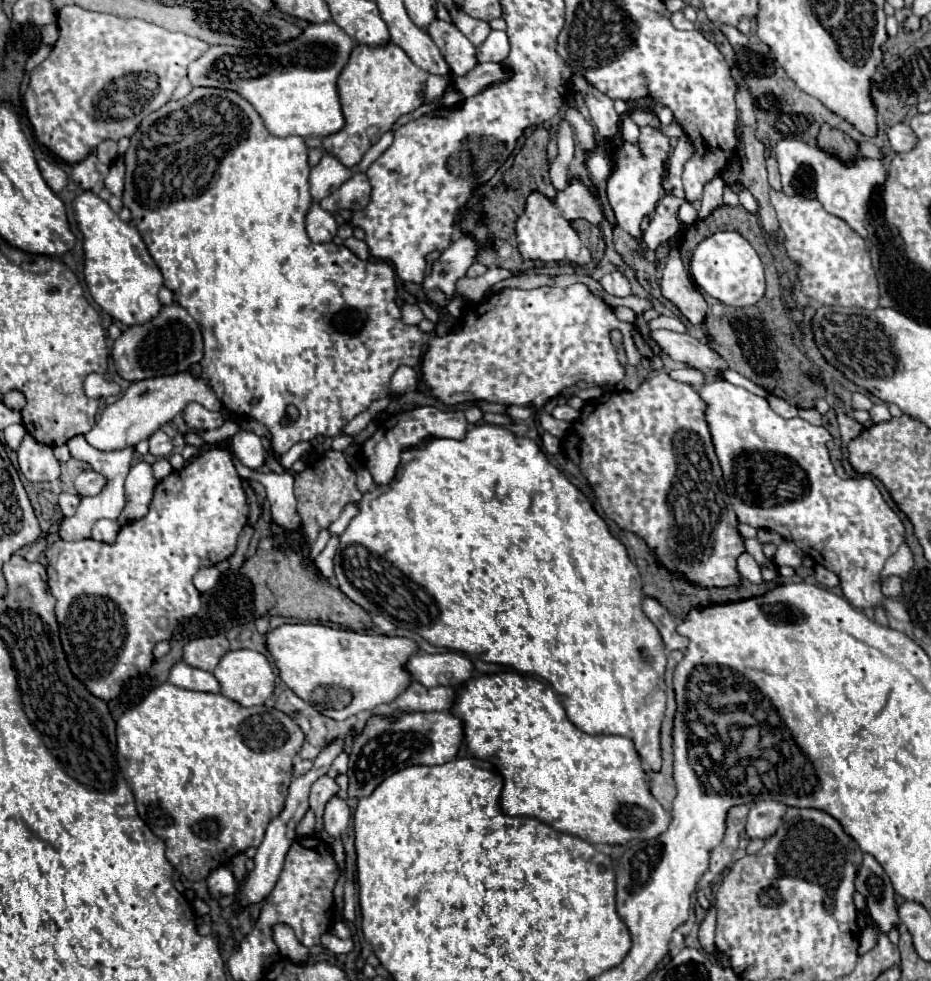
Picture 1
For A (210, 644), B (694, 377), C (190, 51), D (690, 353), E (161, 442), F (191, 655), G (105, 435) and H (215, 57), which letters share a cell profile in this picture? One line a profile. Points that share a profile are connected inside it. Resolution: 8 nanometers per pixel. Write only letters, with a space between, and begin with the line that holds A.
A F
B
C
D
E
G
H

